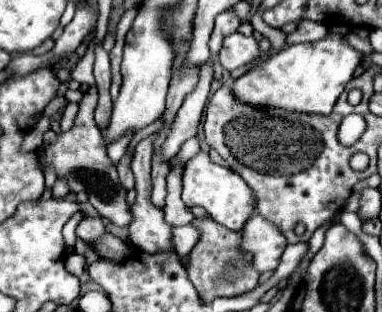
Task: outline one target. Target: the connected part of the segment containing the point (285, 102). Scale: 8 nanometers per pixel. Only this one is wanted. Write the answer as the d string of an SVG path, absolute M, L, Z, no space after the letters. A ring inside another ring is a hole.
M331 32L317 42L293 44L271 56L259 70L247 72L233 82L233 92L241 102L253 106L277 106L293 112L329 114L333 104L363 62L363 52L349 46L345 34Z

